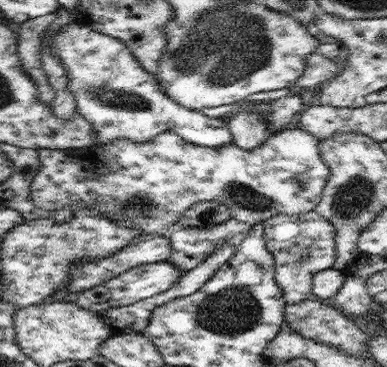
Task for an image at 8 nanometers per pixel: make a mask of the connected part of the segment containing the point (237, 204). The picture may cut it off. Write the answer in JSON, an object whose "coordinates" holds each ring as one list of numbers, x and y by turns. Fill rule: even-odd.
{"coordinates":[[300,128,278,130,273,133,262,146,258,146,254,150,240,149,234,144,228,144,226,146,220,146,216,148,204,147,202,145,190,144,188,141,184,141,179,135,166,130,154,139,144,141,142,144,138,144,138,141,132,141,131,139,117,139,112,143,98,143,93,144,90,147,83,149,42,149,38,150,38,157,40,157,40,171,31,183,31,200,33,204,38,208,38,211,48,211,53,213,60,208,70,208,72,211,85,210,86,208,98,208,101,212,104,212,111,220,118,222,121,226,128,226,129,228,138,228,141,231,141,235,168,235,178,225,178,221,182,214,192,205,200,203,201,201,213,201,218,205,224,205,230,210,231,219,237,222,244,222,251,226,255,223,262,223,275,215,280,213,286,213,288,215,298,215,299,213,308,213,315,209,318,202,321,200,324,186,328,181,330,172,328,166,324,163,324,160,319,153,319,139,313,134,308,133]]}

